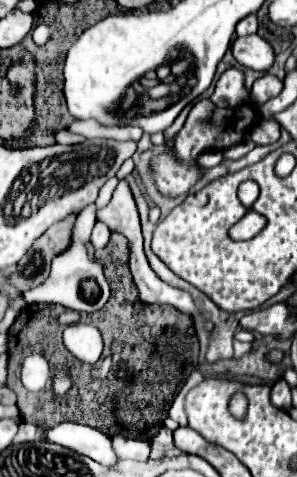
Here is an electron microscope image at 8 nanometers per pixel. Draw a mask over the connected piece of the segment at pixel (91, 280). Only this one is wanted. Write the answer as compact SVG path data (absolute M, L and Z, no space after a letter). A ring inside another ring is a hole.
M96 204L86 206L74 224L74 236L70 242L70 248L66 248L66 252L60 252L58 256L54 256L52 260L52 270L50 276L44 284L40 284L38 288L30 290L24 294L28 304L36 304L36 302L44 302L44 304L62 304L70 310L76 312L96 312L100 310L108 298L110 298L110 288L108 282L104 278L104 268L96 258L90 258L86 252L86 244L90 242L90 234L96 222ZM84 290L92 290L92 292L84 292Z

